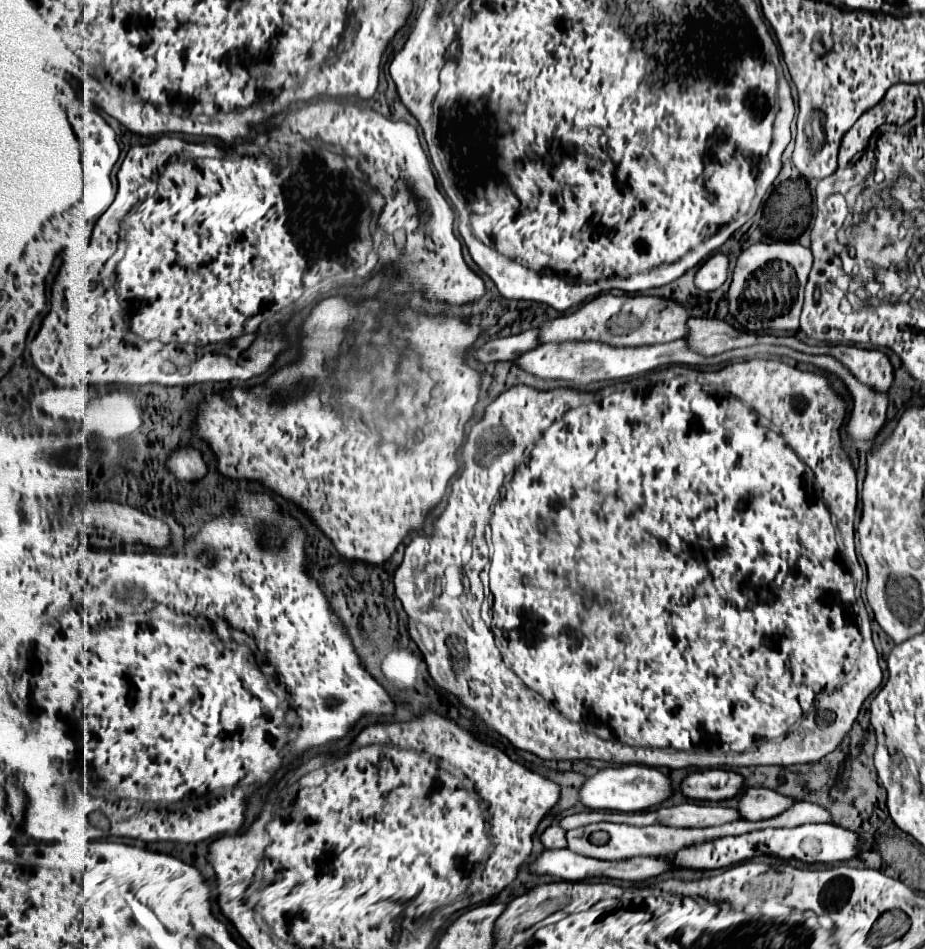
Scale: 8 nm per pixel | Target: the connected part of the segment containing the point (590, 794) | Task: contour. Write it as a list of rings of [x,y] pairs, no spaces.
[[[625,765],[625,767],[607,767],[597,771],[595,775],[587,777],[587,781],[579,787],[579,803],[587,809],[599,809],[599,811],[643,811],[653,805],[663,803],[671,795],[669,779],[653,769],[643,765]]]

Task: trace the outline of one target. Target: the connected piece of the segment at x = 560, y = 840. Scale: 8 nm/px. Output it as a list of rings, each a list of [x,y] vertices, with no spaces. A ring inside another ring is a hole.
[[[551,825],[541,833],[539,841],[543,843],[545,849],[563,849],[565,847],[565,831],[559,825]]]

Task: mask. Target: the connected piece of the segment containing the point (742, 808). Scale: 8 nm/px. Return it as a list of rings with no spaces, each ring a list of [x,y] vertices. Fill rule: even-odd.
[[[749,787],[737,799],[739,799],[737,811],[739,811],[741,819],[747,819],[747,821],[775,817],[795,803],[795,799],[779,795],[771,789],[763,789],[763,787]]]

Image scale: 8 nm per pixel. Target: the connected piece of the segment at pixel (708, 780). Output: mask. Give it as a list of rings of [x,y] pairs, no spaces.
[[[697,769],[681,781],[679,789],[689,799],[721,801],[741,793],[743,777],[725,769]]]

